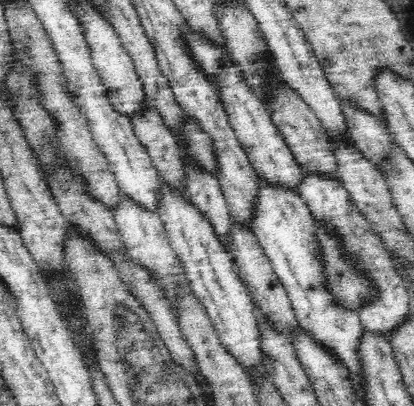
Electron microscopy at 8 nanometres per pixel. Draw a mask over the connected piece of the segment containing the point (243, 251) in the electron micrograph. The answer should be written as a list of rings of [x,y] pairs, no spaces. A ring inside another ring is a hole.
[[[231,215],[229,230],[226,232],[226,238],[224,238],[224,246],[232,255],[236,274],[244,283],[246,292],[250,295],[259,318],[266,319],[270,331],[274,331],[276,335],[280,335],[293,345],[302,328],[300,328],[299,320],[296,318],[296,313],[292,308],[291,300],[284,285],[277,278],[265,250],[260,246],[257,236],[249,227],[249,223],[242,223],[242,221],[234,219]]]

